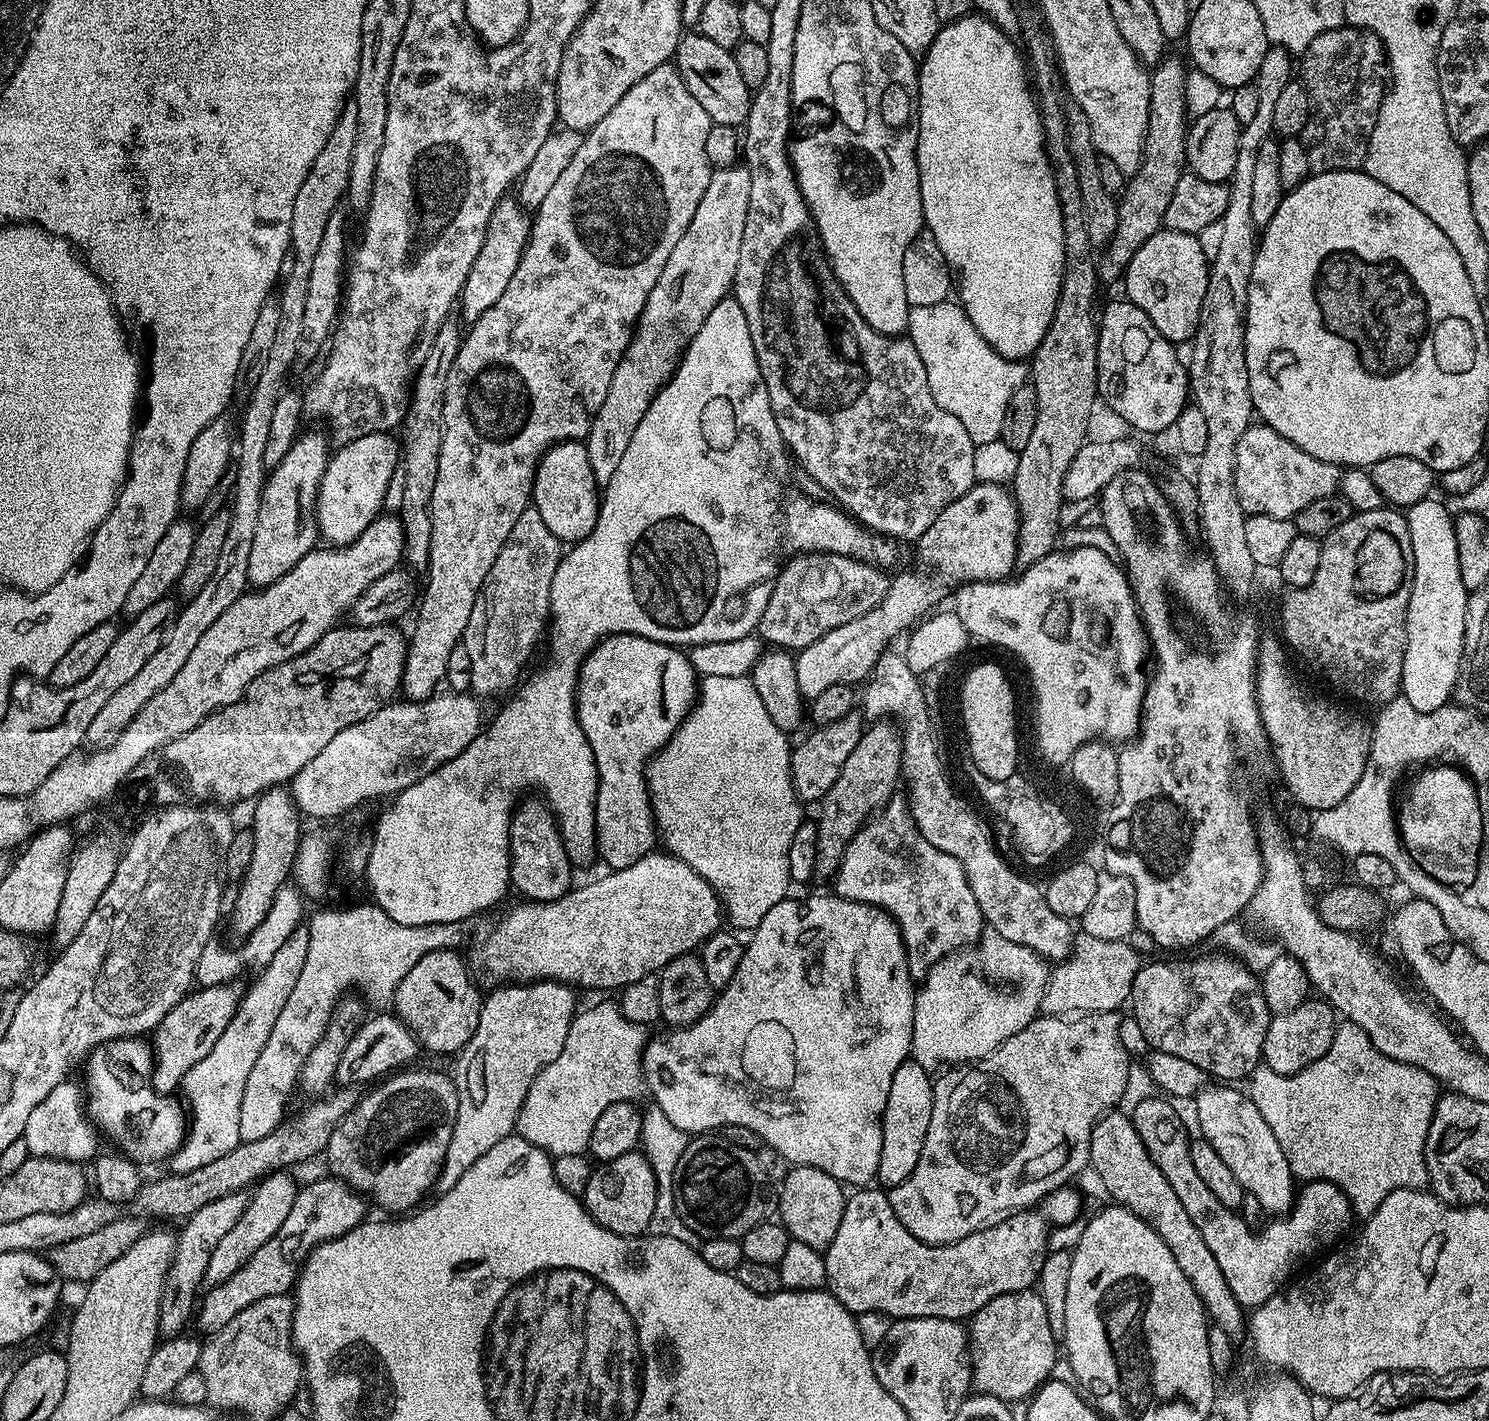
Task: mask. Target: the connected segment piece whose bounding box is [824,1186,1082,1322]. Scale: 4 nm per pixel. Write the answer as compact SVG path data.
M864 1186L847 1197L844 1202L842 1222L834 1242L824 1252L826 1262L827 1291L834 1299L853 1314L874 1311L895 1318L946 1318L967 1321L975 1312L982 1310L986 1302L1011 1292L1027 1292L1039 1281L1042 1262L1047 1258L1048 1220L1052 1224L1065 1226L1082 1216L1082 1196L1065 1186L1044 1197L1038 1210L1014 1212L995 1224L978 1230L953 1244L923 1244L894 1214L887 1191L879 1192L876 1186Z

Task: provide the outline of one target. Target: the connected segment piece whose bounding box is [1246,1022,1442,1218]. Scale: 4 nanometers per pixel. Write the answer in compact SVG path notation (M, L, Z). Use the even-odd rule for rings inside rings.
M1347 1022L1337 1023L1336 1033L1330 1042L1330 1050L1326 1050L1326 1054L1322 1054L1322 1058L1318 1058L1318 1062L1306 1066L1298 1074L1289 1076L1274 1074L1274 1070L1270 1070L1267 1066L1261 1066L1252 1071L1250 1083L1252 1085L1246 1088L1247 1095L1251 1096L1254 1106L1258 1106L1262 1118L1266 1118L1266 1126L1270 1126L1270 1130L1274 1130L1274 1138L1278 1138L1278 1146L1282 1146L1282 1154L1286 1154L1286 1162L1290 1162L1293 1177L1300 1182L1310 1180L1334 1182L1334 1186L1341 1188L1346 1194L1346 1198L1352 1203L1352 1211L1357 1217L1372 1216L1374 1210L1378 1210L1378 1206L1382 1206L1386 1194L1390 1194L1394 1190L1399 1188L1423 1189L1427 1185L1428 1171L1424 1157L1426 1134L1430 1130L1430 1122L1434 1118L1436 1102L1442 1095L1441 1085L1426 1070L1420 1070L1418 1066L1410 1066L1406 1062L1398 1062L1379 1052L1374 1046L1374 1042L1370 1042L1366 1030L1362 1030L1362 1026L1354 1026Z

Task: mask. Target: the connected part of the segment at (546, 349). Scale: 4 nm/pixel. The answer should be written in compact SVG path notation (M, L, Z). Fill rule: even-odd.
M669 62L658 66L658 70L650 70L646 78L634 82L626 94L583 137L578 152L570 159L566 170L562 170L558 182L546 194L539 208L535 209L528 234L528 245L524 247L522 258L518 262L518 270L514 270L514 278L506 285L502 298L482 314L482 318L471 321L466 337L461 339L458 358L454 358L454 366L446 382L446 398L444 399L444 433L442 434L442 450L438 454L438 478L434 482L434 498L432 499L432 537L430 538L430 554L426 573L428 581L422 584L422 599L415 613L416 625L412 628L412 640L407 641L404 658L404 678L402 692L409 701L427 700L437 691L439 684L445 683L446 662L450 662L450 650L464 639L466 622L470 622L470 610L474 610L474 602L486 582L486 574L490 574L490 566L494 566L494 558L498 558L498 550L510 538L510 530L514 530L514 522L532 504L532 483L536 477L536 467L540 464L545 452L553 444L561 440L583 441L588 435L594 422L594 414L606 402L606 390L610 390L610 378L614 378L614 370L618 370L620 359L632 341L634 329L644 313L646 302L650 298L650 290L654 290L654 282L658 282L658 274L662 274L662 266L666 266L674 246L686 234L686 226L690 226L690 218L694 218L694 210L698 210L698 202L702 202L702 194L706 194L706 186L710 186L713 166L706 154L706 134L710 134L713 122L695 100L694 94L686 90L686 82L682 82L680 72L675 63ZM604 256L640 256L640 260L632 260L629 264L615 264Z

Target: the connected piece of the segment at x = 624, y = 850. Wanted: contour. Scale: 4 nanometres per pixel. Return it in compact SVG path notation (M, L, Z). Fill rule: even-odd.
M623 632L620 636L605 636L592 649L590 655L584 659L584 665L580 667L580 677L576 683L576 713L578 714L578 722L582 726L582 734L586 734L586 742L590 742L590 750L594 754L594 762L596 763L596 773L600 775L598 790L596 791L596 848L598 853L600 852L601 858L609 864L607 866L609 869L615 870L634 866L634 862L638 862L638 858L648 855L657 847L658 829L656 817L652 814L652 800L648 796L646 765L660 749L666 746L666 742L670 742L670 738L676 733L678 726L692 711L697 695L698 677L687 655L679 647L651 640L648 636L632 636L628 632Z

